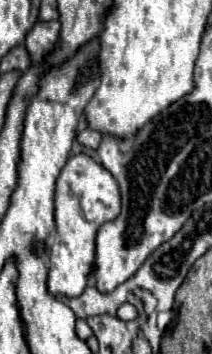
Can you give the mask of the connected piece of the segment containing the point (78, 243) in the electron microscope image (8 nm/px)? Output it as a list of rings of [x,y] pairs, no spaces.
[[[76,154],[68,158],[66,166],[62,168],[58,180],[56,180],[56,236],[54,244],[48,248],[50,256],[50,270],[48,270],[48,292],[50,294],[62,294],[62,296],[78,296],[84,292],[88,276],[94,268],[96,258],[96,232],[98,228],[114,220],[120,214],[120,190],[114,180],[114,176],[98,164],[88,154]]]

